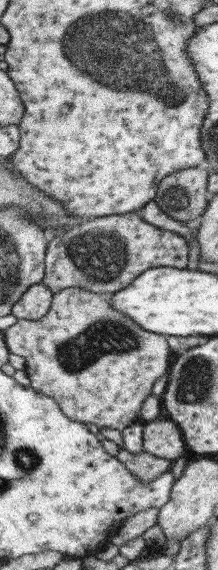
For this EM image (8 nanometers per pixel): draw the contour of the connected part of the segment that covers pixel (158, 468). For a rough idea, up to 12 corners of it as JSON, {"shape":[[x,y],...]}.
{"shape":[[121,447],[116,458],[140,483],[170,470],[171,460]]}

